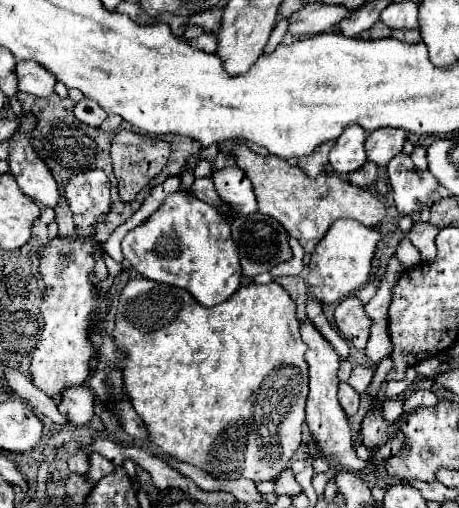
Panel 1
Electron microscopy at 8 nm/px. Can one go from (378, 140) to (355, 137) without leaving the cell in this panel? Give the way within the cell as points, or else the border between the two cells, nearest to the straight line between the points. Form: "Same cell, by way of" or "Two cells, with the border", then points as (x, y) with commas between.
Two cells, with the border (368, 134), (365, 143), (368, 161)

